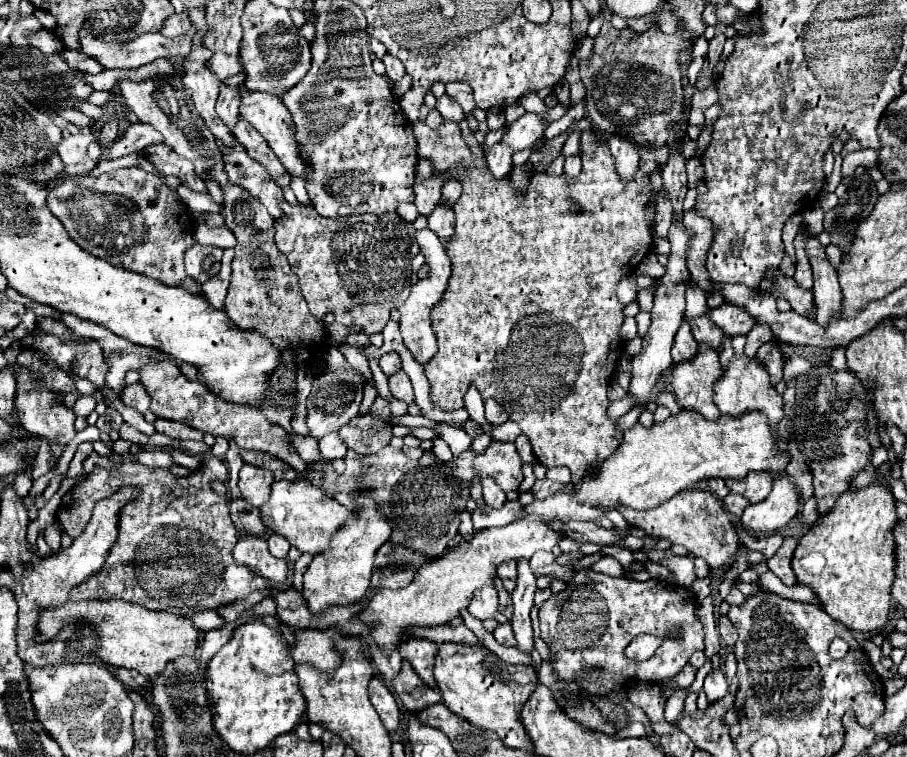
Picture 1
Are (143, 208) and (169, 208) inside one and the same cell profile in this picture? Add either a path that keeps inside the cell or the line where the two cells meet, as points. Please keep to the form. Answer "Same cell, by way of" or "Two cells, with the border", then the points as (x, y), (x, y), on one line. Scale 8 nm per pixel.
Same cell, by way of (145, 212)

